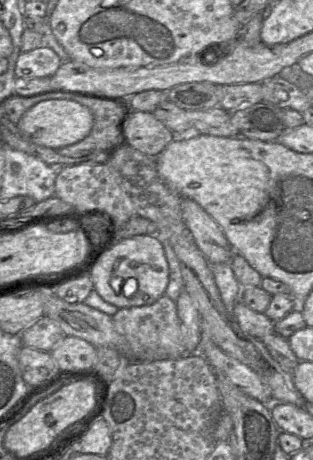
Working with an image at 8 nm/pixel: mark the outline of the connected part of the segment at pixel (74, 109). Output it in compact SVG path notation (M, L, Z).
M49 99L28 109L17 123L17 127L35 144L59 149L83 140L91 131L93 124L93 114L87 106L69 99Z

